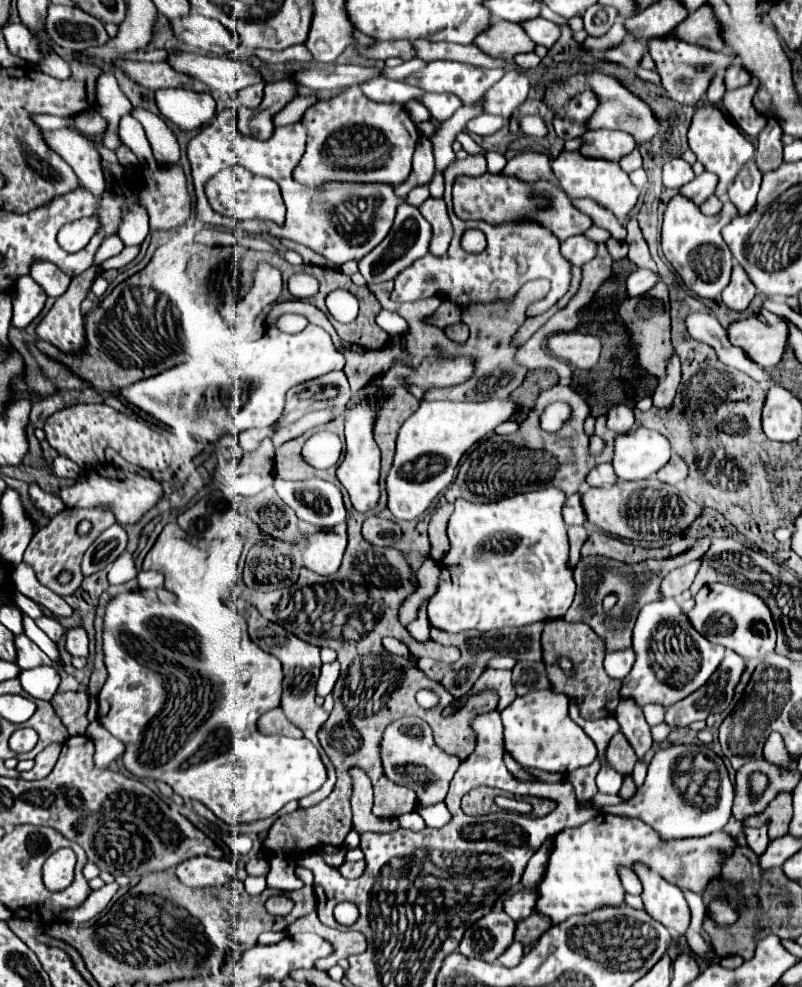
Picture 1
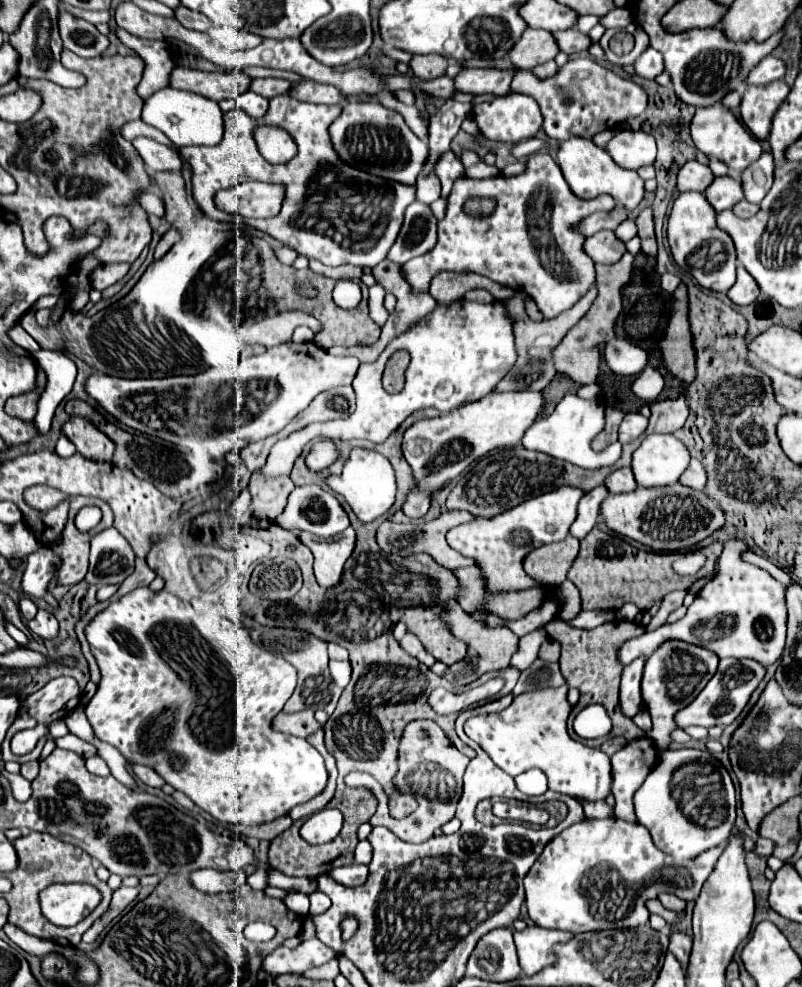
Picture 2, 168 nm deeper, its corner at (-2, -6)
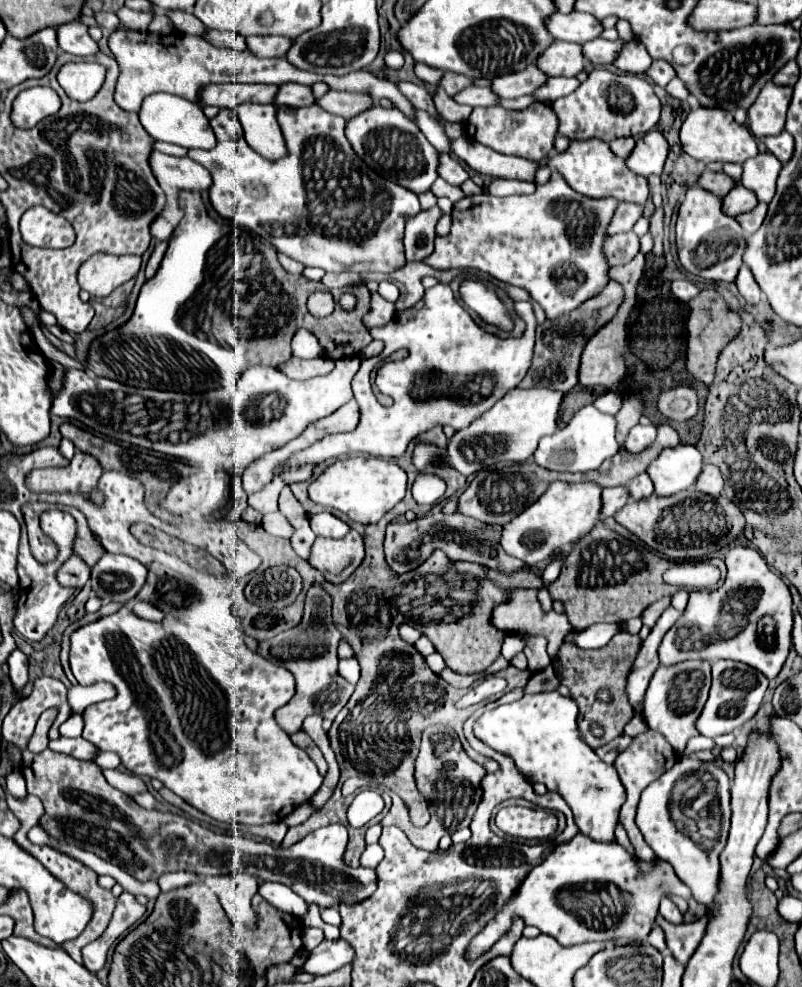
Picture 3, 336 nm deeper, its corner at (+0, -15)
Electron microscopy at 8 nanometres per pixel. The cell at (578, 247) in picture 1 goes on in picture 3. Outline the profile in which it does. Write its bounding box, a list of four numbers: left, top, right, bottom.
[603,232,639,266]

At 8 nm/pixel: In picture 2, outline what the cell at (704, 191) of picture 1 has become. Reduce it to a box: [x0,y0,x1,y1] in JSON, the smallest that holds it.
[705,177,743,213]

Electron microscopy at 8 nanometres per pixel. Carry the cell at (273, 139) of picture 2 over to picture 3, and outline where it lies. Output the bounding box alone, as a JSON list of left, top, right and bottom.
[237,104,287,160]

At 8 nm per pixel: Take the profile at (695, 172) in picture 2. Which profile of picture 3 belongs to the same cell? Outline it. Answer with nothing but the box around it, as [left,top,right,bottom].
[697,170,733,198]

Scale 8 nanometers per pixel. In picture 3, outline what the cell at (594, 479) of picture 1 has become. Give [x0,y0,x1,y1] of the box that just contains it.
[627,474,653,500]

